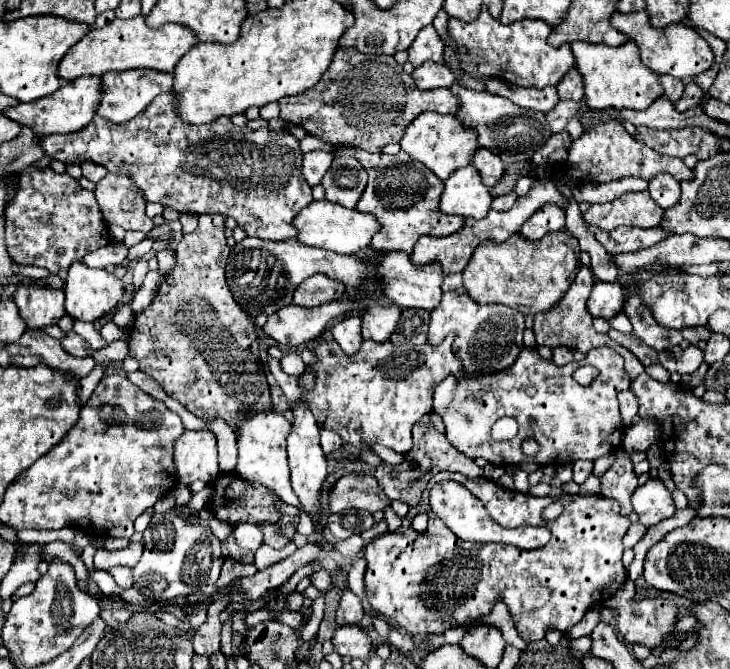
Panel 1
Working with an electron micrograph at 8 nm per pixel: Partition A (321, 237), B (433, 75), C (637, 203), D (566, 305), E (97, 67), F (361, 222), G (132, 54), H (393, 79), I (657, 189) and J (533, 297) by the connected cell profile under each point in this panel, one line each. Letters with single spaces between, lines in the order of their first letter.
A F
B
C
D
E G
H
I
J

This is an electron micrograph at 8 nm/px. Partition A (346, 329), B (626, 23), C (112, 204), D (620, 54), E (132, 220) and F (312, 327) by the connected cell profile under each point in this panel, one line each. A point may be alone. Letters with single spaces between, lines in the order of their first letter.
A
B
C E
D
F

